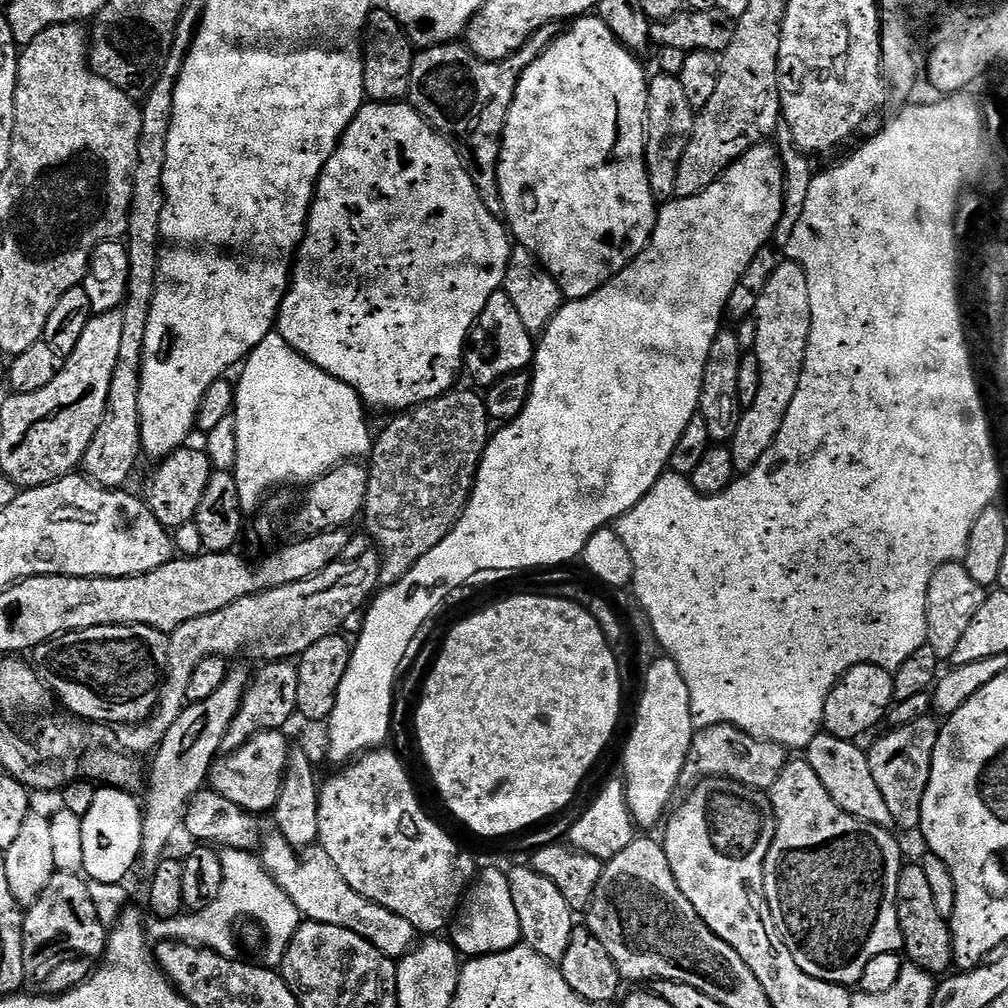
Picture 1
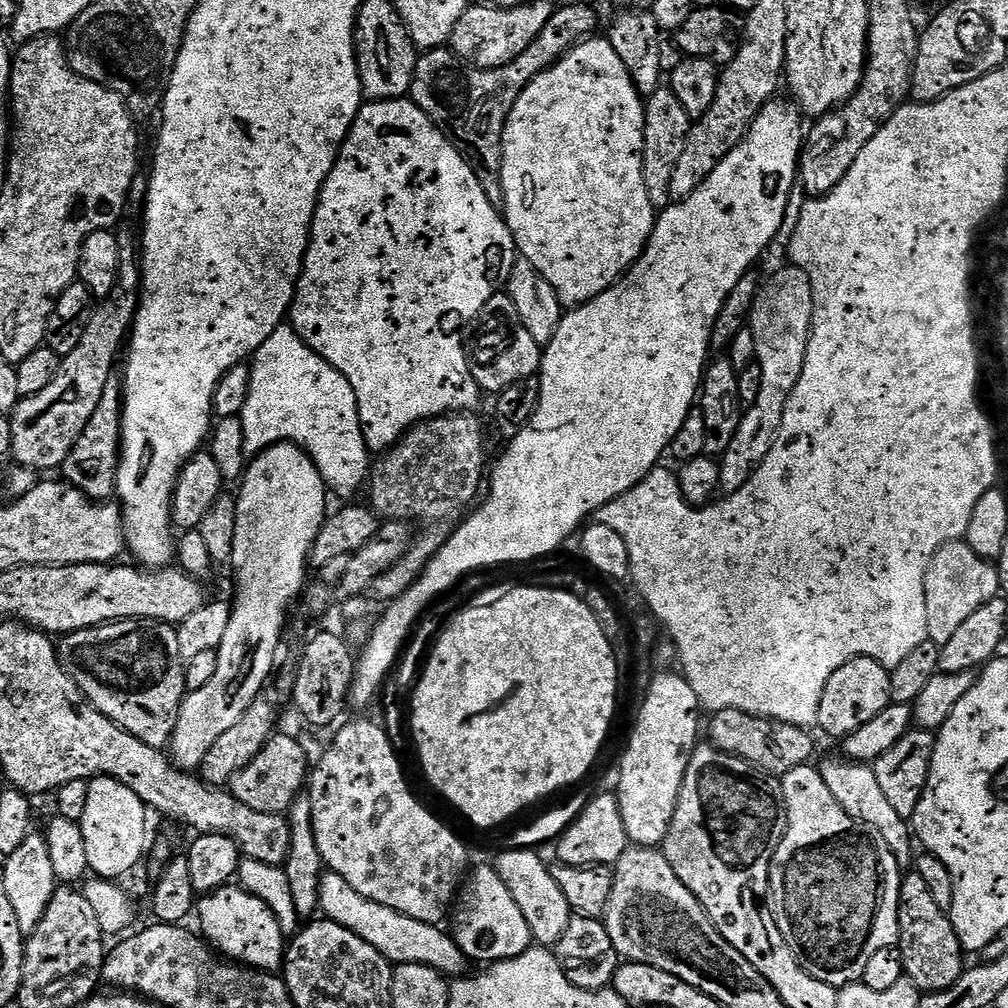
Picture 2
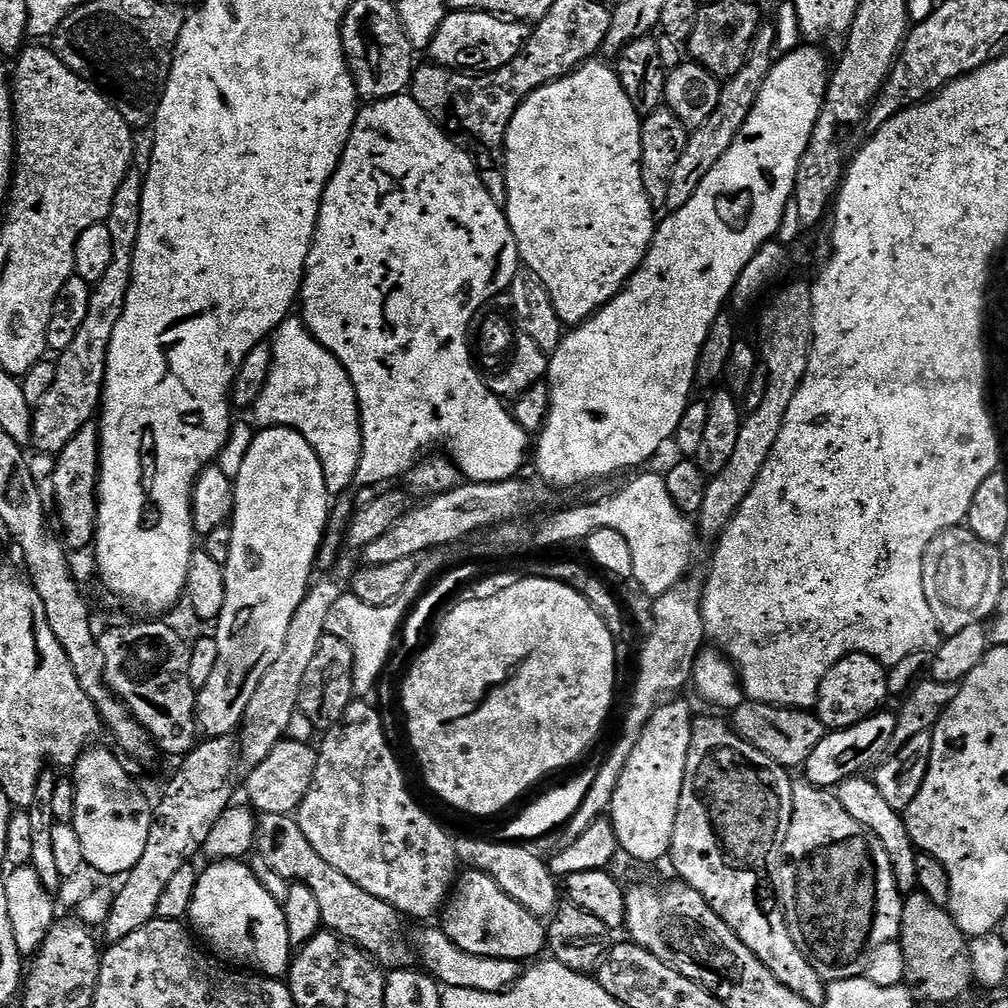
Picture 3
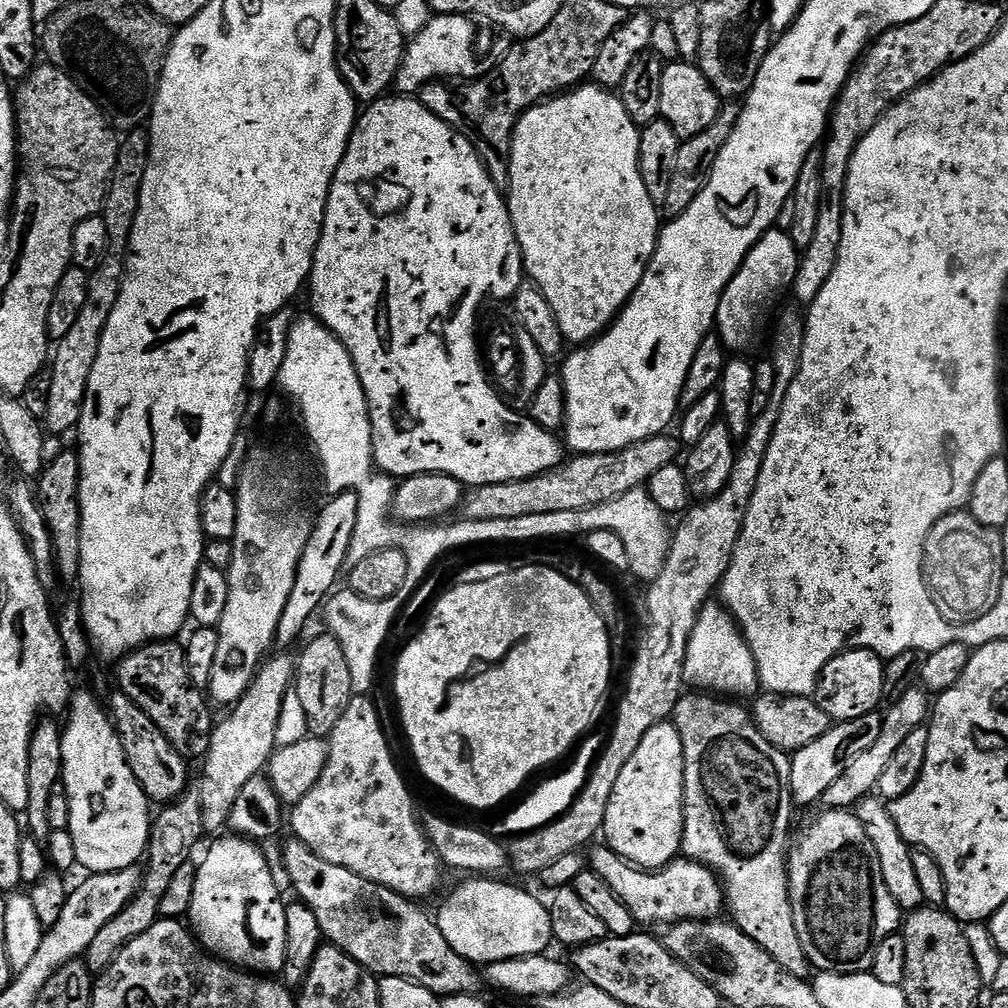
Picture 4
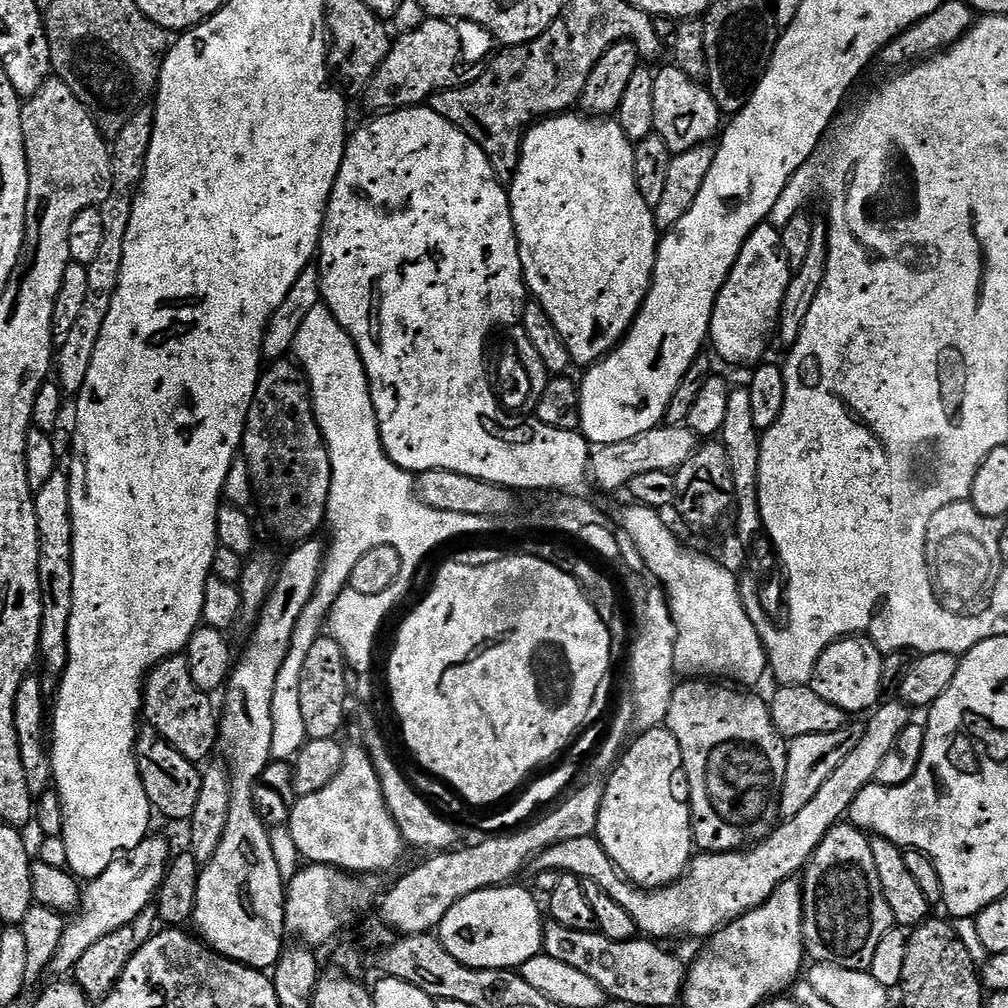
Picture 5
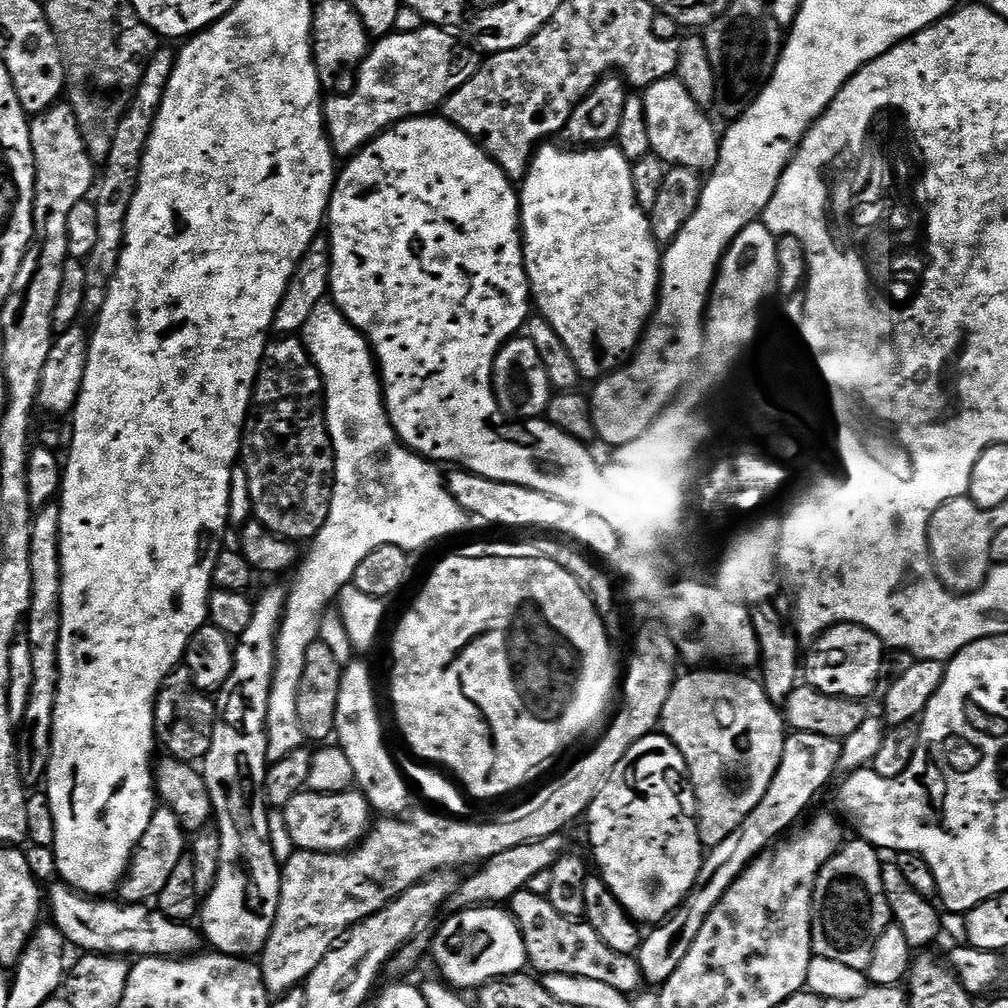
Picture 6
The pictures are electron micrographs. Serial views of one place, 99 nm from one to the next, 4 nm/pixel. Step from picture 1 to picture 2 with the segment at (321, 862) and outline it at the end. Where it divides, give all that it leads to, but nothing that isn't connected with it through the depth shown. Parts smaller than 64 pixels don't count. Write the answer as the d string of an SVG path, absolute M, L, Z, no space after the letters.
M325 871L321 875L320 912L327 919L338 922L338 926L346 926L346 930L358 934L362 942L370 942L370 946L381 952L393 966L398 964L430 966L441 972L445 978L459 978L469 971L468 957L443 927L418 922L418 918L398 914L398 910L390 910L390 906L382 906L370 898L362 898L362 894L358 894L358 890L354 890L350 882L346 882L346 878L342 878L336 872Z

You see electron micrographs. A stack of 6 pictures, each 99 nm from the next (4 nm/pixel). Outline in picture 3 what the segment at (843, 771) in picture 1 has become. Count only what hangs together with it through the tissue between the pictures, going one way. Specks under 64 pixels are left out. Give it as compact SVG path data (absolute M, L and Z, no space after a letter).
M864 774L852 776L836 785L834 791L842 802L846 814L850 814L850 818L862 822L862 826L866 826L866 830L873 832L878 838L878 842L882 842L886 854L890 854L890 866L894 870L894 882L900 893L911 894L917 891L916 883L918 882L918 849L916 843L910 838L910 834L906 830L903 815L898 810L894 810L894 806L888 805L886 798L882 798L882 793L878 791L875 779L868 777L867 780L866 777L867 775Z

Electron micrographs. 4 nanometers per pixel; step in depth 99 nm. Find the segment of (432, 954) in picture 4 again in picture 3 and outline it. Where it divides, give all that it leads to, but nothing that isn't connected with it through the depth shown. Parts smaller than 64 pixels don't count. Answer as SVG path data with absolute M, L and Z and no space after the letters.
M263 814L258 820L258 854L266 858L266 866L274 870L283 880L310 886L314 898L318 898L318 906L322 906L322 922L327 931L335 932L349 944L373 957L377 964L388 970L404 970L414 960L414 948L404 941L404 928L400 925L401 913L390 906L382 898L374 898L374 894L366 894L362 886L350 882L346 874L338 874L310 841L302 834L302 826L295 815Z

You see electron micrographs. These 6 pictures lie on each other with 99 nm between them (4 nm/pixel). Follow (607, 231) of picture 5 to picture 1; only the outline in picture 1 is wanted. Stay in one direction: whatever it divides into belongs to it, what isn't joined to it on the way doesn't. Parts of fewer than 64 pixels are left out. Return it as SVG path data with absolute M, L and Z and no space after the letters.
M599 15L582 16L578 20L571 21L566 30L561 31L556 37L556 41L524 71L518 82L518 90L514 94L514 102L508 111L498 162L498 186L504 203L503 219L515 243L533 252L539 264L551 274L554 282L558 282L565 301L586 298L594 294L594 290L610 282L610 278L619 274L648 245L656 225L658 201L652 197L648 171L644 165L649 77L644 76L644 68L636 60L639 59L625 48L623 42L614 38L614 34L610 34L610 26L606 26L606 22L602 22Z

